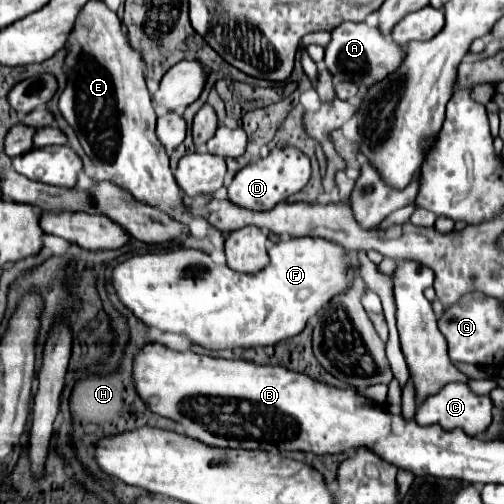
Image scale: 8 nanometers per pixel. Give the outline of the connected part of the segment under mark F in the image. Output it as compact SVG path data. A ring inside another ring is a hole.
M324 238L280 240L268 250L270 262L256 274L238 274L226 264L216 264L206 252L194 248L174 248L166 252L148 252L132 256L112 270L112 286L120 302L146 326L162 332L184 334L192 344L206 350L234 350L272 346L298 336L308 318L314 316L330 298L348 288L348 270L354 268L354 256L342 246Z

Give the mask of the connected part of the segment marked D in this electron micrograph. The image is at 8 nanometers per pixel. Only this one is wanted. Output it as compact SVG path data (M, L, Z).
M274 148L266 158L260 158L256 164L242 168L232 184L228 186L228 200L246 210L272 210L276 204L286 202L288 196L302 190L310 180L310 160L296 148Z

